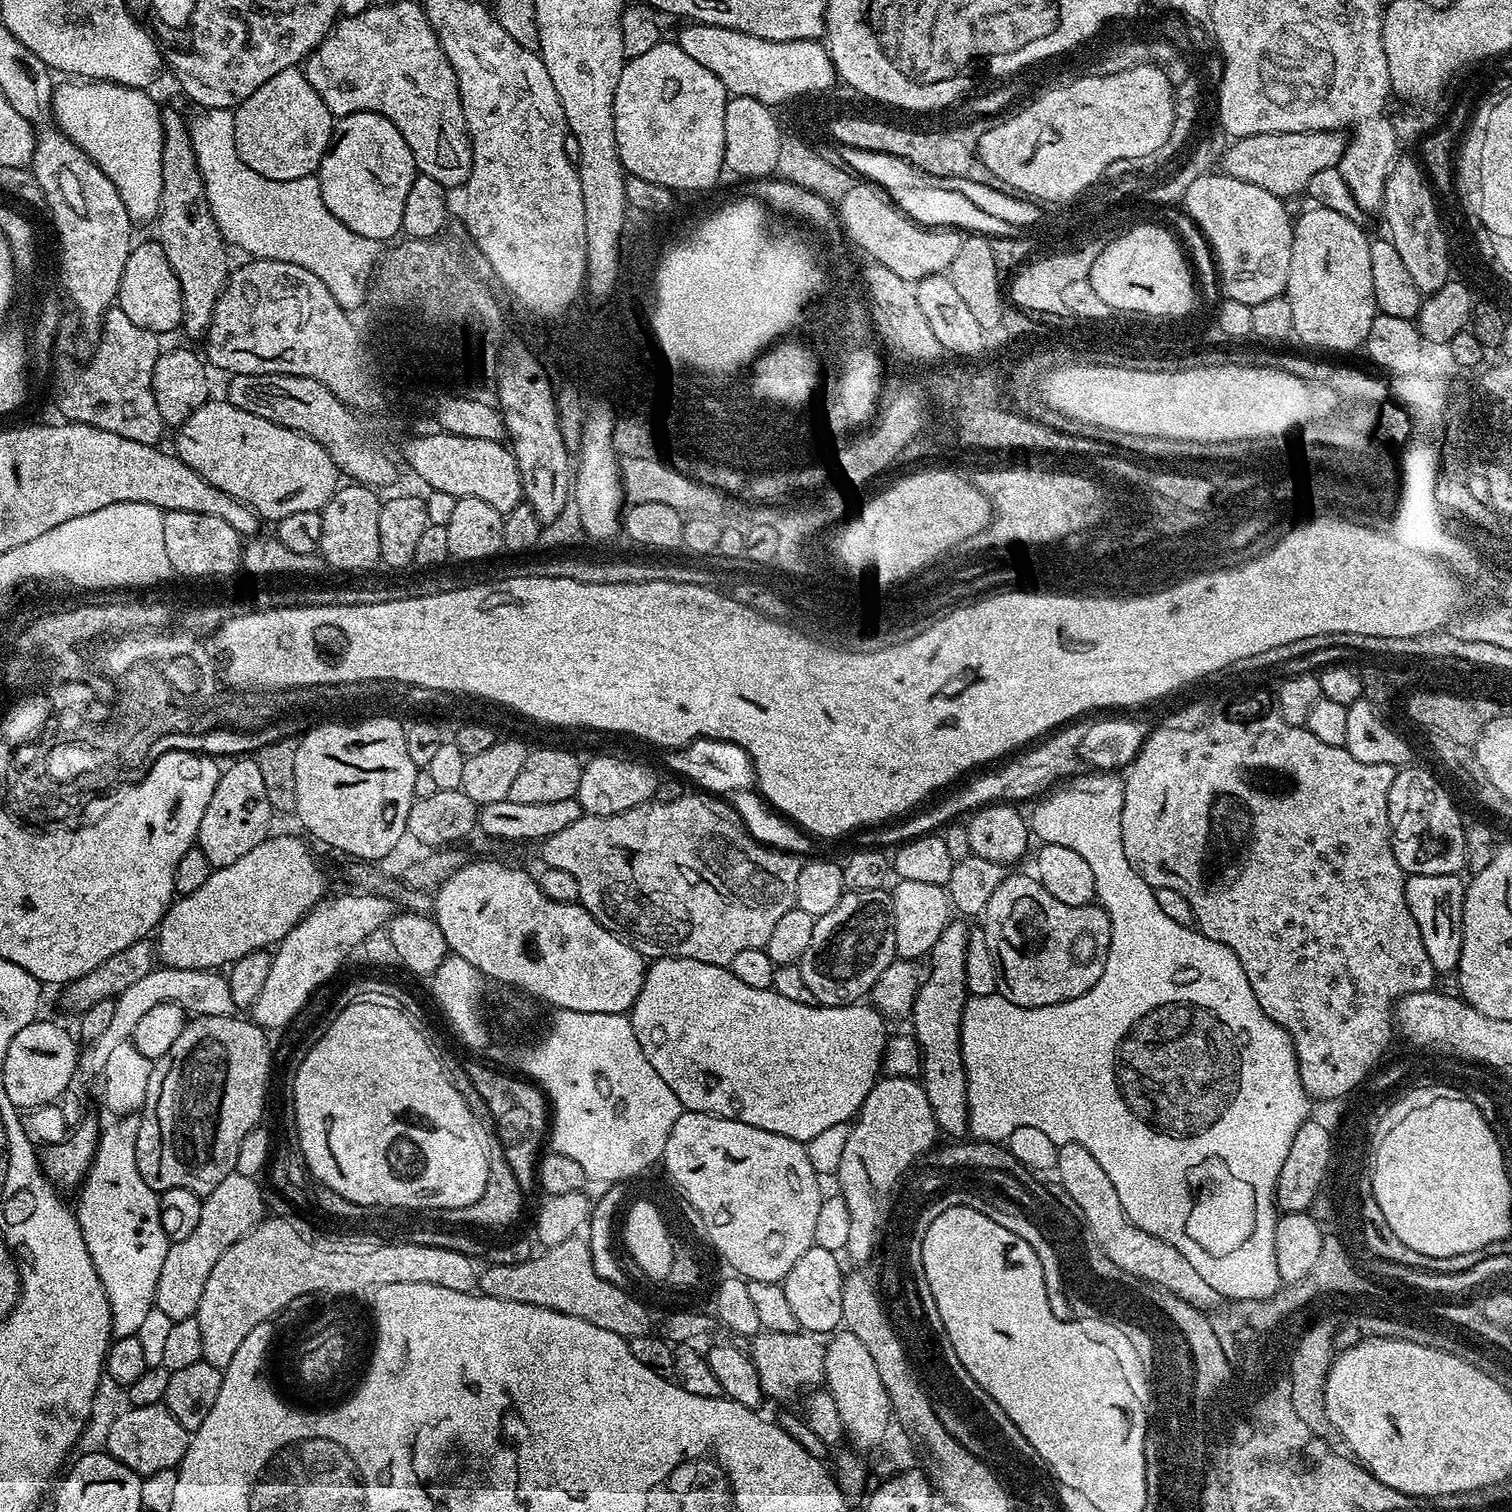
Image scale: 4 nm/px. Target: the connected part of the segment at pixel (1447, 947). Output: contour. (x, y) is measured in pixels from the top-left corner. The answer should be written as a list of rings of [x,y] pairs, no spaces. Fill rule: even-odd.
[[[1418,874],[1408,876],[1404,882],[1406,906],[1418,922],[1418,934],[1422,934],[1422,946],[1430,954],[1430,962],[1437,973],[1455,973],[1462,954],[1462,906],[1465,881],[1459,875]]]

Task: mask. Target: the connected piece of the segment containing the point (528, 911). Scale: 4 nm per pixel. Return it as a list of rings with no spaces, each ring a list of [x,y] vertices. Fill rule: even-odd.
[[[476,860],[473,864],[468,862],[461,863],[456,872],[450,874],[441,882],[440,886],[435,889],[436,912],[434,919],[442,930],[442,934],[448,943],[449,952],[458,954],[470,966],[479,966],[484,968],[485,973],[492,973],[500,979],[501,985],[508,986],[513,984],[516,988],[521,988],[521,993],[535,998],[537,1001],[545,1000],[548,1004],[553,1004],[553,1009],[563,1010],[565,1012],[593,1012],[594,1014],[624,1014],[631,1009],[632,1004],[638,998],[638,994],[644,985],[644,974],[646,971],[645,957],[641,956],[634,946],[630,946],[626,941],[620,940],[610,930],[603,928],[600,923],[590,915],[584,908],[584,905],[577,902],[567,904],[566,902],[554,902],[542,894],[537,877],[528,872],[523,872],[520,868],[511,868],[508,864],[498,864],[490,860]]]

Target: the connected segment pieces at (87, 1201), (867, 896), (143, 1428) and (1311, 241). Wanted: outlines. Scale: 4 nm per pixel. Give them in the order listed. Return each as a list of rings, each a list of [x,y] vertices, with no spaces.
[[[133,1114],[113,1119],[111,1122],[113,1124],[99,1129],[96,1153],[88,1173],[79,1185],[80,1201],[74,1204],[74,1211],[76,1221],[80,1223],[82,1238],[86,1242],[86,1250],[90,1250],[90,1258],[110,1302],[113,1333],[116,1336],[134,1336],[145,1321],[146,1314],[150,1313],[156,1303],[158,1274],[162,1274],[162,1262],[166,1262],[170,1241],[166,1230],[162,1230],[159,1195],[153,1188],[146,1186],[142,1174],[138,1174],[136,1147],[140,1117]]]
[[[845,891],[834,910],[816,917],[810,946],[800,959],[802,978],[816,1003],[837,1008],[863,1001],[878,982],[882,970],[897,959],[894,946],[894,910],[891,891]]]
[[[162,1402],[154,1406],[130,1407],[114,1421],[103,1447],[108,1455],[113,1456],[122,1466],[130,1466],[142,1478],[158,1470],[176,1468],[180,1459],[186,1454],[190,1433],[184,1429],[182,1422],[170,1414]]]
[[[1312,206],[1309,209],[1309,212],[1302,213],[1300,217],[1297,215],[1292,226],[1292,253],[1286,295],[1290,302],[1290,310],[1294,314],[1294,336],[1297,341],[1300,339],[1302,343],[1309,344],[1312,348],[1321,348],[1324,352],[1352,352],[1363,345],[1366,334],[1370,332],[1370,322],[1374,322],[1378,314],[1374,298],[1374,278],[1370,275],[1370,236],[1360,229],[1361,225],[1357,221],[1346,218],[1334,210],[1319,206]]]

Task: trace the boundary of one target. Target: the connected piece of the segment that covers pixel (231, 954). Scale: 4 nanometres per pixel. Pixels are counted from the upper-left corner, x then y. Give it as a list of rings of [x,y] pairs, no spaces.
[[[269,835],[268,839],[254,846],[250,854],[242,854],[238,862],[212,871],[210,878],[206,878],[206,883],[194,890],[194,894],[173,899],[168,913],[160,919],[154,940],[159,963],[165,968],[200,971],[231,966],[246,954],[276,946],[325,896],[324,872],[312,857],[311,850],[296,836]]]

